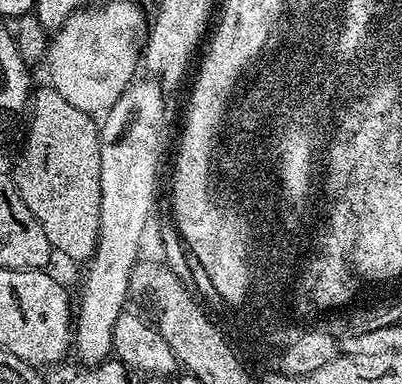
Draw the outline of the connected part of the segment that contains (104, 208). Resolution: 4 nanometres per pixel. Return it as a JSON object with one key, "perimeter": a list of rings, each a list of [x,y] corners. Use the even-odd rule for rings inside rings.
{"perimeter":[[[137,79],[126,86],[101,123],[100,235],[97,239],[96,251],[87,267],[89,271],[85,277],[81,303],[77,305],[75,332],[71,337],[75,353],[77,349],[78,359],[76,360],[85,367],[92,367],[110,360],[113,353],[115,323],[119,315],[126,312],[125,300],[131,297],[129,288],[131,271],[137,266],[142,256],[141,240],[145,237],[145,228],[149,225],[149,216],[152,215],[153,204],[157,201],[157,168],[161,165],[161,132],[165,129],[165,96],[167,93],[156,80],[150,80]]]}

